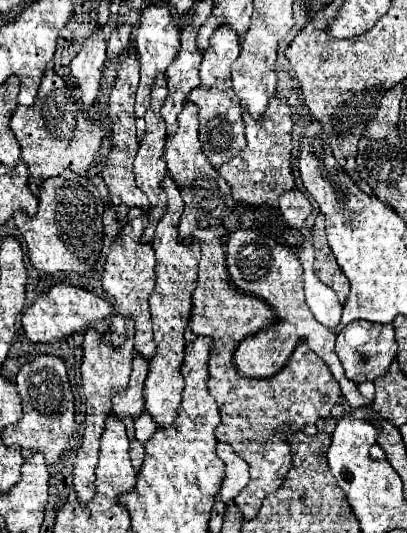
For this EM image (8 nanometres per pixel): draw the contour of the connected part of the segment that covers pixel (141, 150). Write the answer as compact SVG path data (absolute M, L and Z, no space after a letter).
M164 75L156 77L156 85L152 85L152 95L150 95L152 101L150 101L150 107L148 107L148 111L144 115L144 121L146 121L145 137L140 141L140 147L138 147L138 153L136 153L136 159L134 159L134 179L136 179L136 185L148 195L148 201L150 201L150 213L148 213L150 221L148 221L148 225L144 229L144 241L146 243L150 243L154 239L154 229L156 229L156 225L158 225L158 221L160 221L160 217L162 217L167 204L166 193L160 187L160 181L162 181L162 177L168 171L166 169L166 161L164 161L164 146L167 132L164 119L160 115L160 107L162 107L164 99L166 99L166 93L168 93L164 85L166 85L166 77Z

